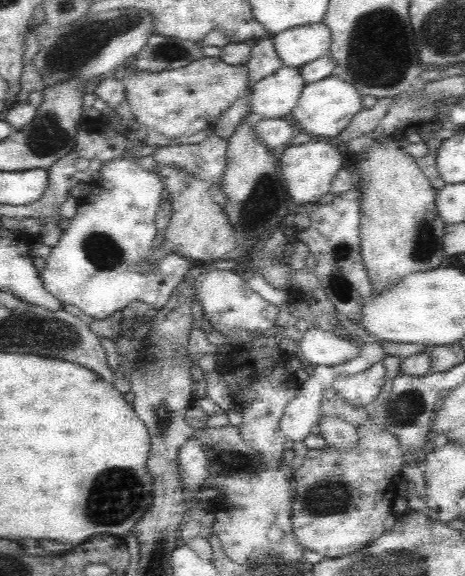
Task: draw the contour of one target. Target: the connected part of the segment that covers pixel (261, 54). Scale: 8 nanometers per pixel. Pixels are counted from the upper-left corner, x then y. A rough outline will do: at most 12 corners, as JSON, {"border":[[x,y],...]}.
{"border":[[272,37],[252,42],[250,87],[285,67]]}

